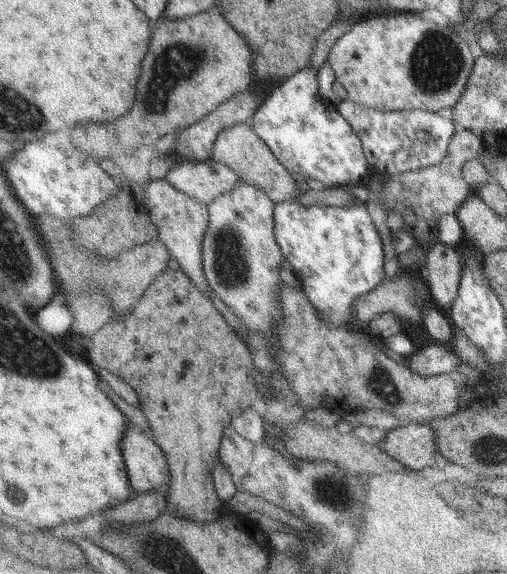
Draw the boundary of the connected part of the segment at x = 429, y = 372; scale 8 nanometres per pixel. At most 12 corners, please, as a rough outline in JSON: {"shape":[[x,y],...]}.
{"shape":[[430,345],[408,360],[421,378],[455,372],[451,345]]}

